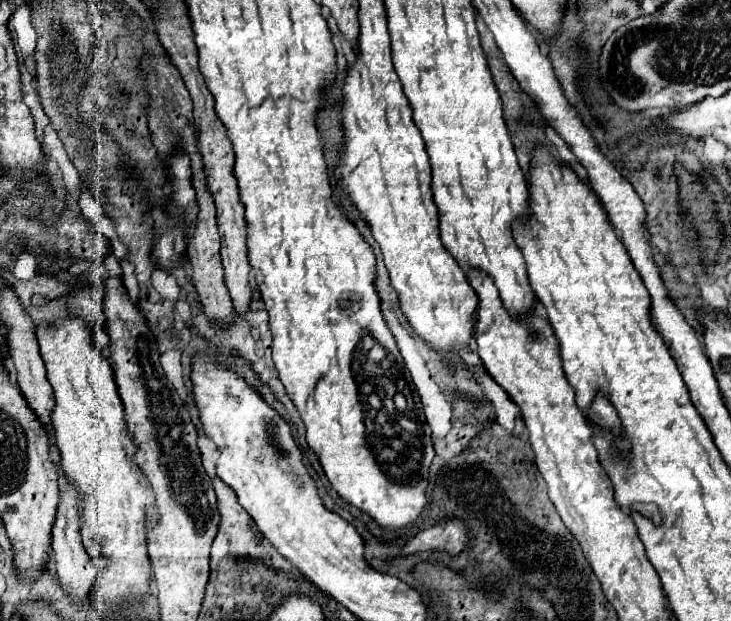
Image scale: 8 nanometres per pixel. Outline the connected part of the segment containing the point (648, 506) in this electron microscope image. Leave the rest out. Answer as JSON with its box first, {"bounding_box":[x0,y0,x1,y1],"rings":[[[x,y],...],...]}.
{"bounding_box":[632,503,662,527],"rings":[[[636,503],[636,505],[632,505],[632,509],[634,509],[634,511],[638,511],[638,513],[642,513],[642,517],[650,519],[656,527],[658,527],[658,525],[660,525],[660,521],[662,521],[660,509],[658,509],[654,503]]]}

